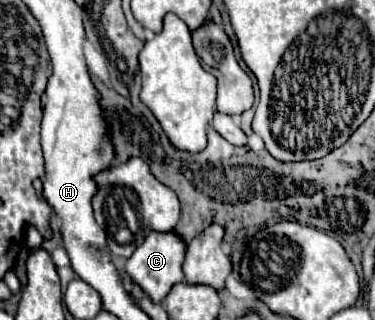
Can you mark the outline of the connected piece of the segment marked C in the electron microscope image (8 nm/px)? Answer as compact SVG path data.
M149 234L145 238L145 242L133 252L133 256L127 260L127 274L129 278L141 286L141 290L147 294L147 298L151 298L153 302L161 302L169 290L183 282L183 258L185 258L185 242L181 238L175 238L175 234Z

